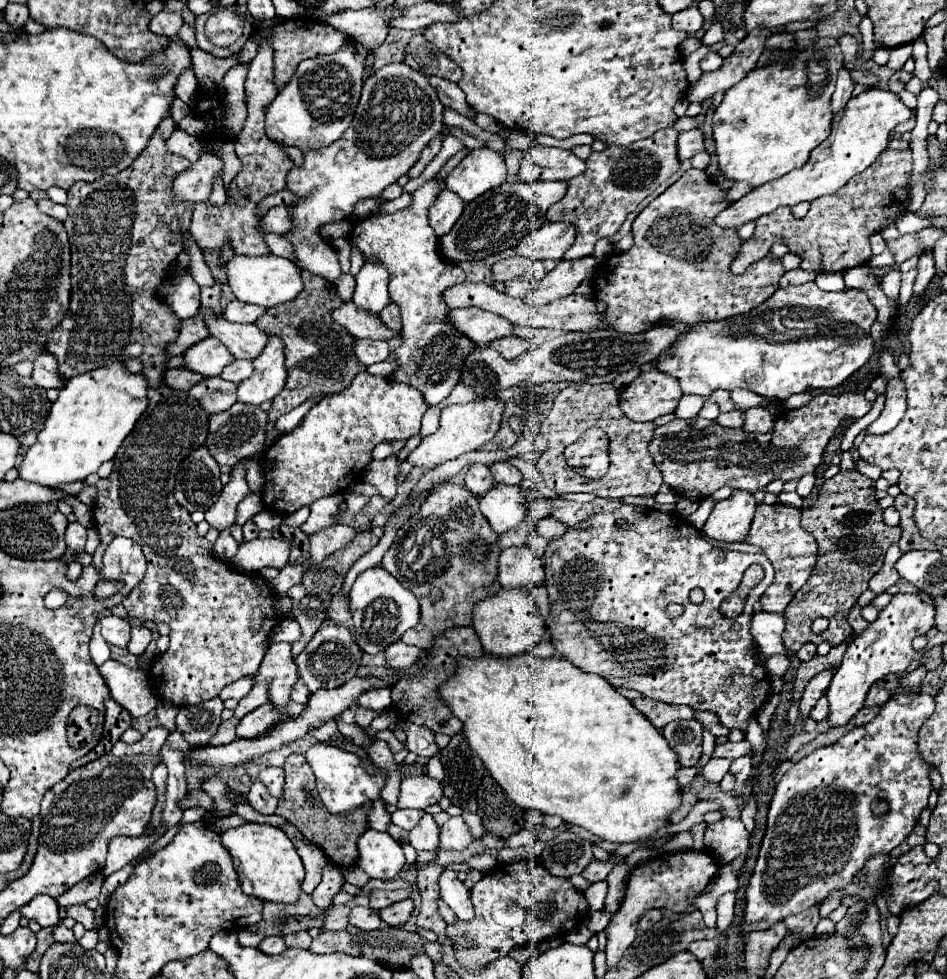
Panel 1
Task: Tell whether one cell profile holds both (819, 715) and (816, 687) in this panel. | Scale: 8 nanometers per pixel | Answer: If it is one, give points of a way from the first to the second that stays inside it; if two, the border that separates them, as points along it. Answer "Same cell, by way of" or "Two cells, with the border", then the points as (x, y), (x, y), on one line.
Two cells, with the border (811, 718), (811, 711), (819, 702), (819, 699), (824, 694), (826, 694)

